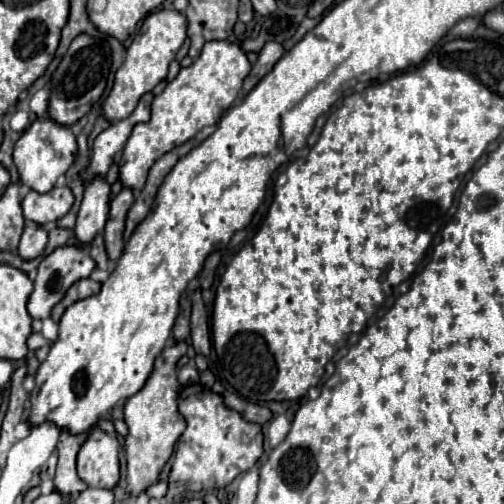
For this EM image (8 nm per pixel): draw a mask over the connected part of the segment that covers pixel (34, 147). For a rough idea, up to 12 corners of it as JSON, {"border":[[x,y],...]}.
{"border":[[37,118],[15,144],[25,186],[49,192],[71,168],[71,126]]}

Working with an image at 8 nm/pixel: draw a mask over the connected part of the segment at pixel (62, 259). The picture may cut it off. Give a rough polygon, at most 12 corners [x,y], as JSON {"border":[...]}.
{"border":[[67,244],[41,260],[27,300],[33,318],[49,318],[67,288],[89,278],[85,246]]}

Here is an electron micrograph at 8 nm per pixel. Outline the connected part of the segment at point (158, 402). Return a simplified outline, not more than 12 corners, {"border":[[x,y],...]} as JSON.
{"border":[[167,346],[127,398],[127,496],[153,486],[185,430]]}

